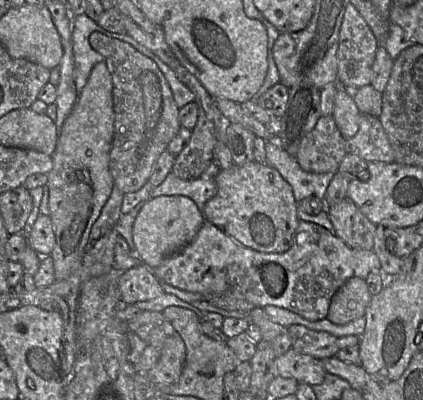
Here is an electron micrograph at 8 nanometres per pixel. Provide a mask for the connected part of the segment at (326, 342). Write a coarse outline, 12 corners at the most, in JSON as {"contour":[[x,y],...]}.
{"contour":[[302,325],[287,329],[293,350],[319,360],[359,344]]}

